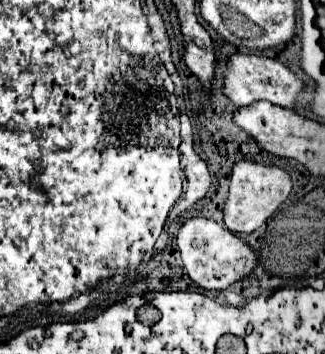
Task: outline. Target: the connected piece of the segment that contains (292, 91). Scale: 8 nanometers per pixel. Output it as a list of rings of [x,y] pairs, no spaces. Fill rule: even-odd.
[[[233,54],[225,70],[225,88],[223,92],[235,106],[249,106],[259,100],[273,102],[283,108],[295,108],[295,98],[305,90],[305,82],[299,80],[285,64],[257,56],[257,54]]]

